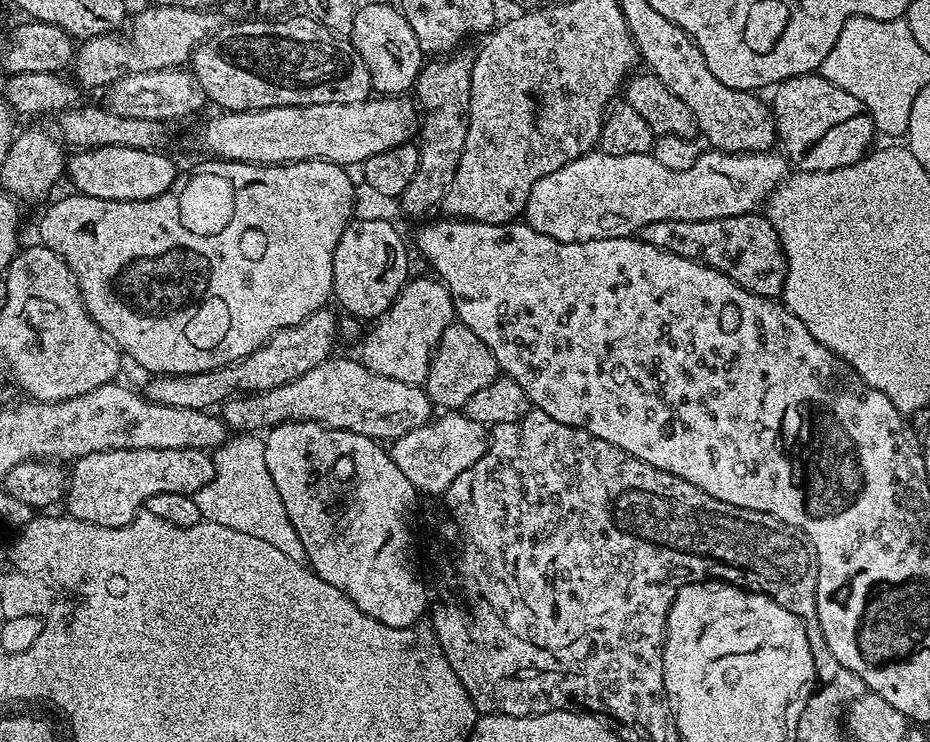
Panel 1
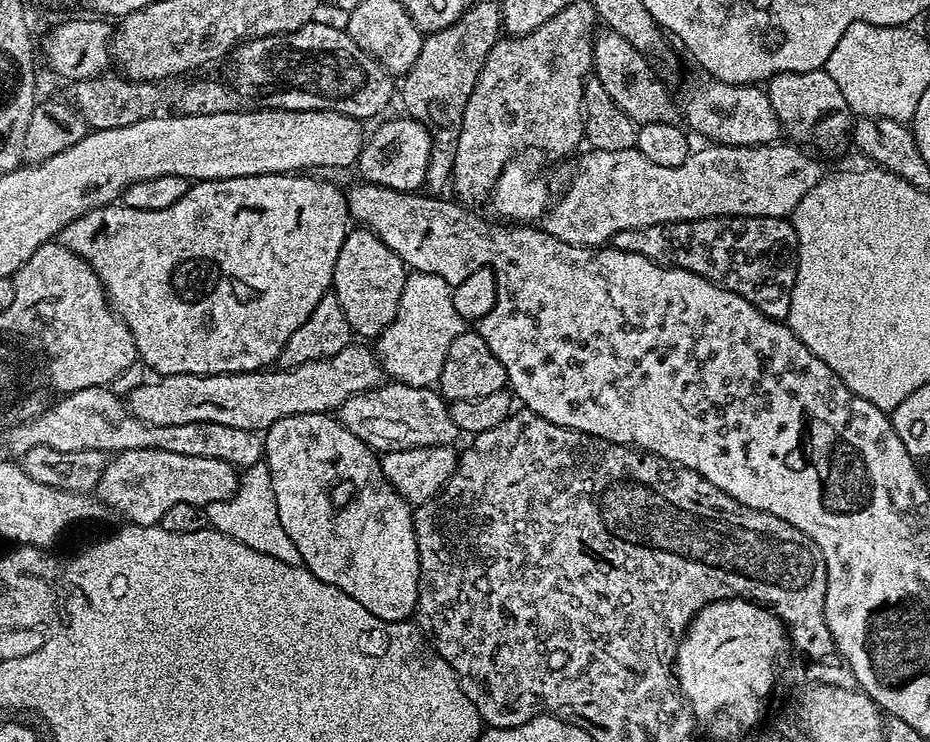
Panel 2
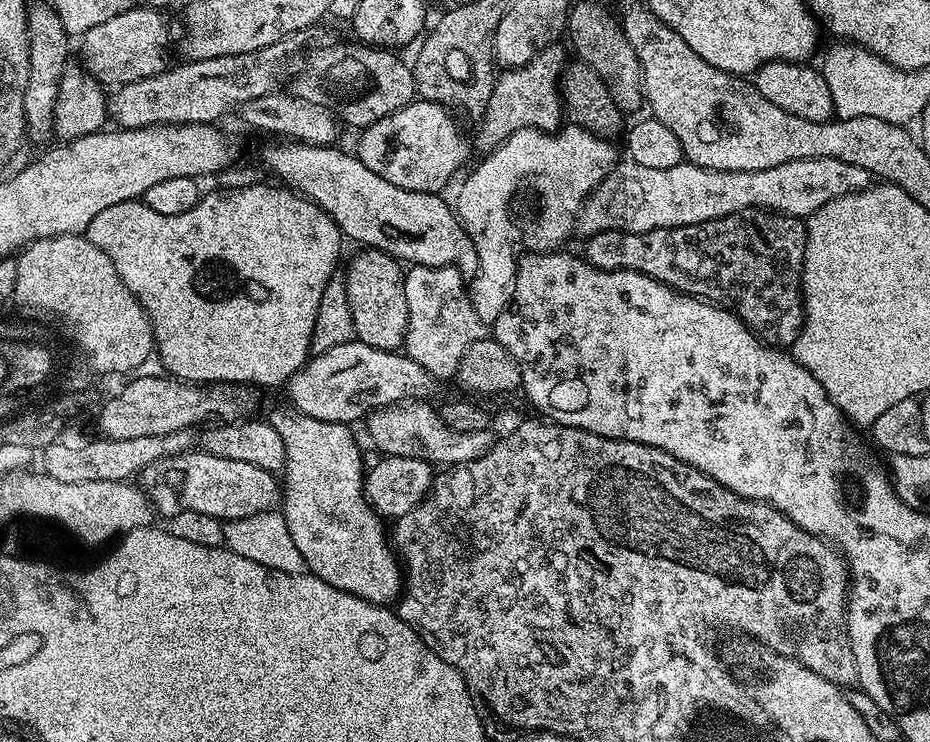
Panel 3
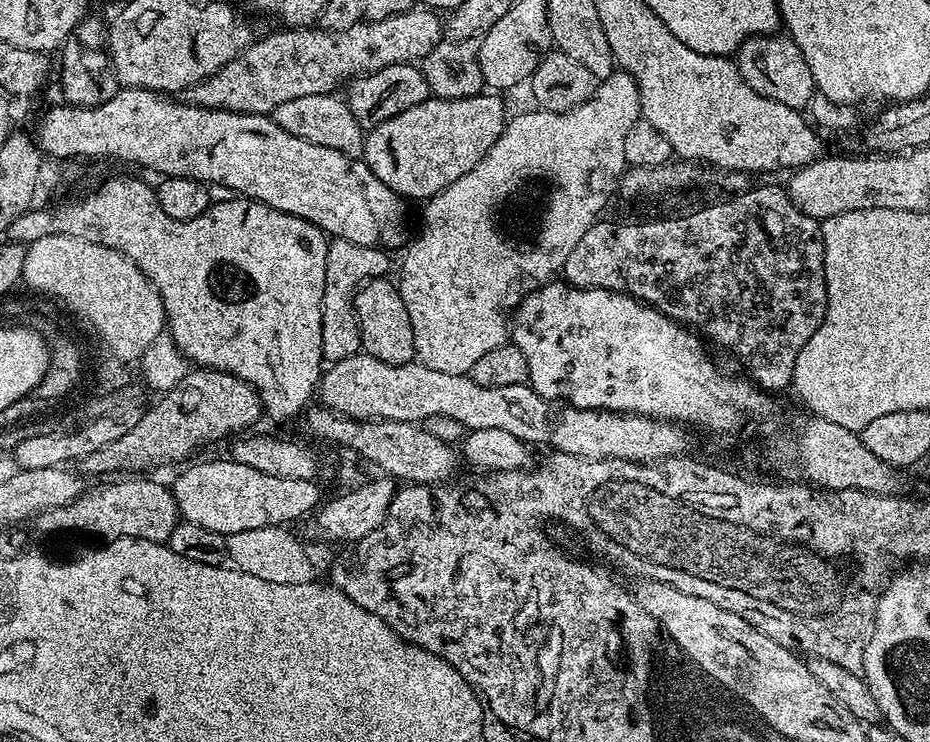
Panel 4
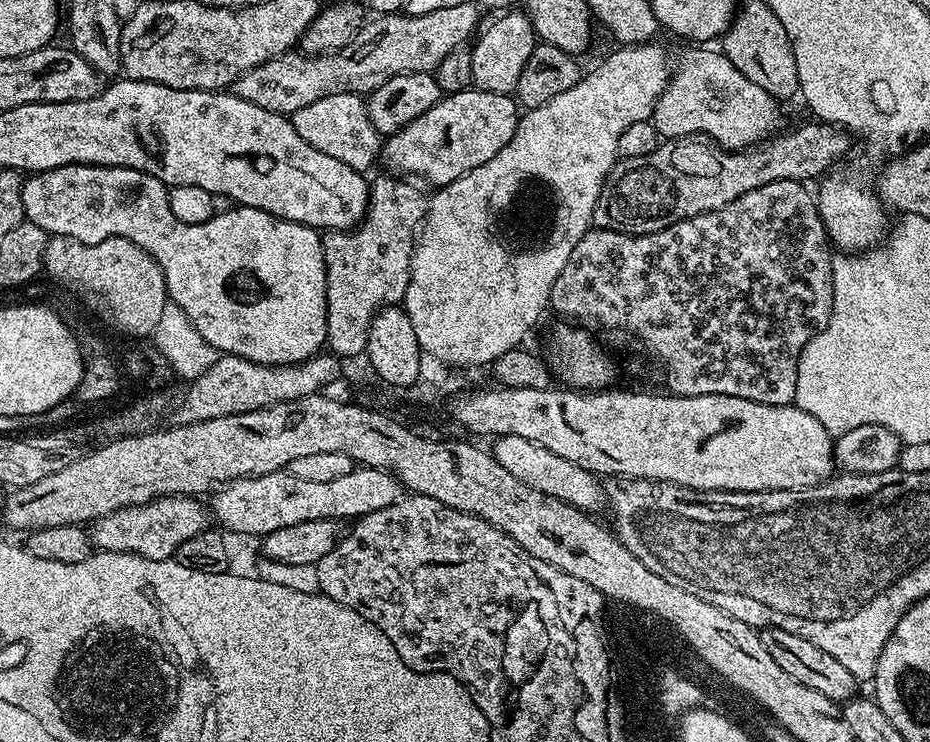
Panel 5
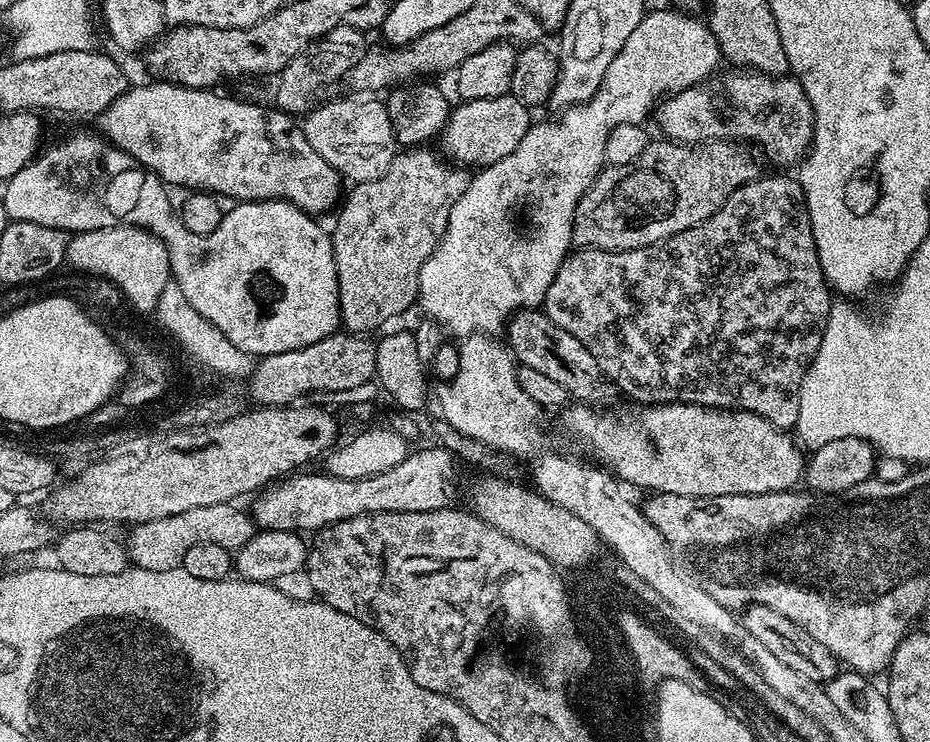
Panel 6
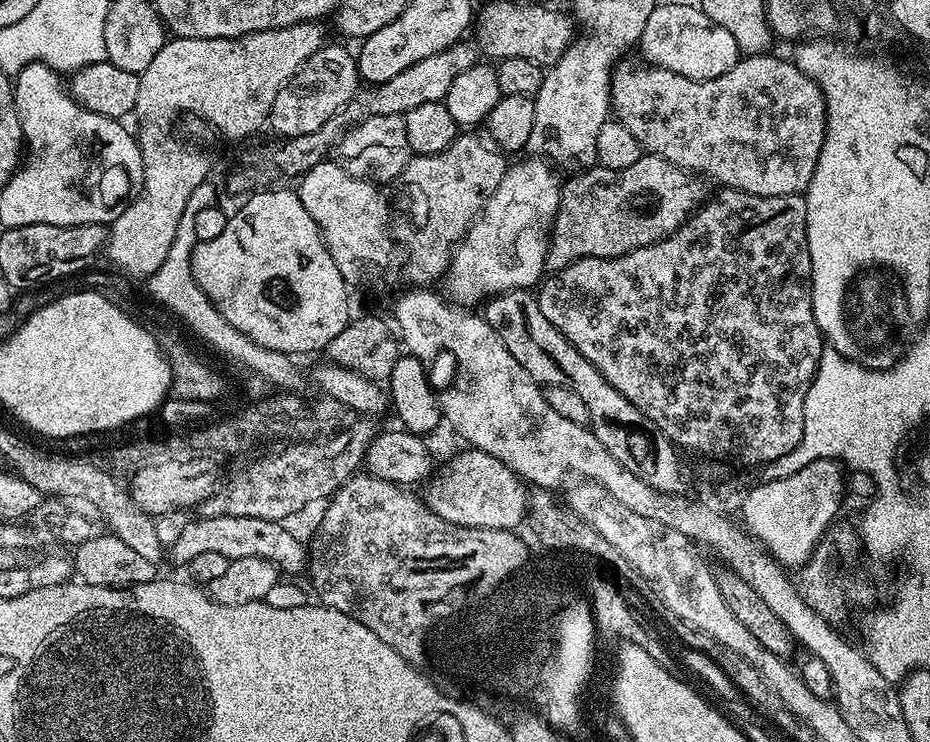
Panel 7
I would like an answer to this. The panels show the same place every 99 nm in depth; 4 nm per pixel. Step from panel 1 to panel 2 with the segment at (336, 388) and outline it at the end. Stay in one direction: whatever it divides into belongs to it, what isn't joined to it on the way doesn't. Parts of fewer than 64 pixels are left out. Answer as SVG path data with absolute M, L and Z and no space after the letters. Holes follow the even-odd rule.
M388 382L371 388L369 392L354 394L354 398L347 400L338 410L338 419L350 434L380 454L443 444L452 446L457 443L458 433L454 418L450 418L448 413L448 405L449 401L435 387L415 388Z

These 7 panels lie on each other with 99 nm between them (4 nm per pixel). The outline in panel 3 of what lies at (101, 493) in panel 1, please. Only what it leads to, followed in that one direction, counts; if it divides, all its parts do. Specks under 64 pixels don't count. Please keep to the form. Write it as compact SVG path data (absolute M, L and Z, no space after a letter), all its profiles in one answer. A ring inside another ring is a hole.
M203 450L183 452L177 456L163 456L158 462L146 466L138 477L139 487L143 488L153 509L167 518L182 510L198 510L198 514L210 514L210 518L218 518L221 522L241 520L259 512L273 511L282 500L282 484L273 473L262 470L258 466L250 466L250 462L230 462L226 458L214 458L214 454Z

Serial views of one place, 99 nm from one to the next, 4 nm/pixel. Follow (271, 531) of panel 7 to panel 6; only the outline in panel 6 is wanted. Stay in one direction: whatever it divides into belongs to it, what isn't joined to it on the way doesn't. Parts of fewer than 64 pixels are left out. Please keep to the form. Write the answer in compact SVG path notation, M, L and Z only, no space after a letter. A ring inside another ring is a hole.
M235 503L218 506L198 506L198 510L182 510L182 514L170 514L170 518L154 518L150 522L131 525L127 529L126 549L129 561L142 570L174 570L183 565L186 553L202 542L214 542L218 546L235 550L250 542L258 529L249 513Z

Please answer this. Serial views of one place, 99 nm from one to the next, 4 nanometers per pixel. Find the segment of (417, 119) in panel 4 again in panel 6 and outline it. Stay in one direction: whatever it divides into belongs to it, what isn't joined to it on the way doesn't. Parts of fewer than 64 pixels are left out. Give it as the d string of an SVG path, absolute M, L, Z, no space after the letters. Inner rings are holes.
M511 94L498 98L466 100L449 111L448 121L440 131L438 144L444 147L443 155L449 161L472 170L479 170L506 158L526 138L526 130L534 123L533 113Z

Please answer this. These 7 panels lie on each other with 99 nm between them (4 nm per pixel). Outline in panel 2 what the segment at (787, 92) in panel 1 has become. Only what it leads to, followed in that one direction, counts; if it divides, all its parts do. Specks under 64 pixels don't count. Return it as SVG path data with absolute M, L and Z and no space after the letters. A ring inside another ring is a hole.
M824 70L818 72L778 72L771 80L767 81L766 91L770 98L770 106L774 106L774 114L789 141L800 146L813 144L816 148L836 148L843 140L849 139L854 127L854 113L849 108L846 98L842 96L837 83Z

